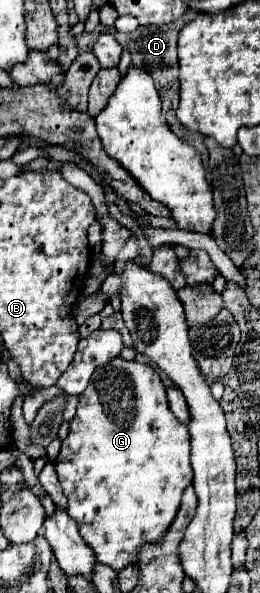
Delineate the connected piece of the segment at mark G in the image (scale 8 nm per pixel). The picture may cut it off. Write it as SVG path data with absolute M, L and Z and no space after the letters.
M113 358L105 366L99 366L89 386L79 394L79 406L75 418L69 422L69 434L61 442L61 452L55 460L61 488L69 498L69 516L77 520L81 538L91 546L95 558L121 570L137 560L137 550L143 542L157 542L165 534L167 524L173 522L181 502L181 492L193 480L189 464L189 432L171 414L167 406L165 386L159 374L141 362L127 362Z

